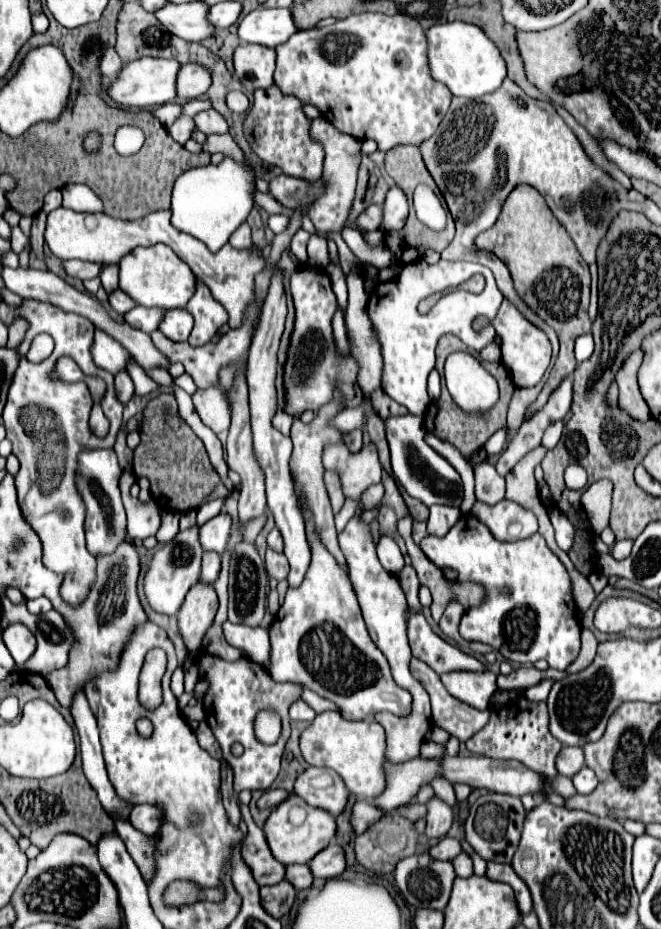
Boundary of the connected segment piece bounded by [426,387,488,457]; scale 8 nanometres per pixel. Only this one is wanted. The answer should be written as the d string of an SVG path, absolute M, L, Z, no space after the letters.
M442 387L440 399L434 401L426 411L426 429L442 441L456 445L464 457L488 441L484 425L484 417L466 417L466 413L456 407L446 387Z

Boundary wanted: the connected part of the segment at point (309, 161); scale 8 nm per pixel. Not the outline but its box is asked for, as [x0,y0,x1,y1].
[244,85,324,181]

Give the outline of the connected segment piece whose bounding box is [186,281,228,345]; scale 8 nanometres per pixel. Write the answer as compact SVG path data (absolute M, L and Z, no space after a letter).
M198 281L196 293L188 301L186 309L194 315L194 321L196 321L192 335L188 339L192 345L208 343L216 335L218 327L222 327L228 321L226 309L218 301L214 301L214 297L210 295L208 287L202 281Z

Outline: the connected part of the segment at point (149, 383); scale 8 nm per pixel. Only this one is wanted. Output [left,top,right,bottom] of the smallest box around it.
[128,357,158,395]

